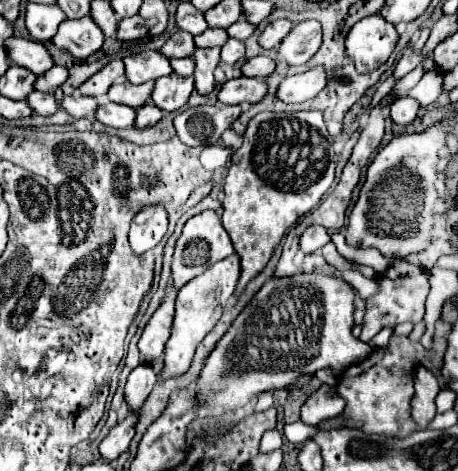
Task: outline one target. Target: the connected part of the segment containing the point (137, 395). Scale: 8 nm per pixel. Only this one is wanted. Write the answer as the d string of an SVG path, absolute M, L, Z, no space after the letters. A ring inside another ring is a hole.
M147 364L137 366L129 374L127 384L125 384L125 402L131 412L137 412L143 406L143 402L147 400L147 396L151 394L151 390L155 386L155 382L157 382L157 374Z

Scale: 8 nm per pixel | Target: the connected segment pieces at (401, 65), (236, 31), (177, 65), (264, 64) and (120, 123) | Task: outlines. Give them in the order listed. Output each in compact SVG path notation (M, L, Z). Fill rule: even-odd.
M407 46L405 50L403 50L403 56L401 56L401 60L397 62L397 66L395 66L395 72L393 72L393 76L395 76L395 80L399 80L399 78L403 78L405 74L409 74L417 64L421 64L421 54L419 52L415 52L413 50L413 46Z
M241 18L241 20L237 20L235 24L231 24L231 26L227 28L227 34L229 34L231 38L243 42L243 40L247 40L247 38L253 34L253 30L255 30L255 26L249 24L245 18Z
M173 58L171 60L171 68L179 76L193 76L195 62L193 62L193 58Z
M255 56L245 60L245 64L241 66L243 76L257 76L257 78L267 78L269 74L275 72L275 62L267 56Z
M101 104L95 112L95 118L109 126L109 128L129 128L133 126L133 120L135 120L135 110L133 108L127 108L123 104Z

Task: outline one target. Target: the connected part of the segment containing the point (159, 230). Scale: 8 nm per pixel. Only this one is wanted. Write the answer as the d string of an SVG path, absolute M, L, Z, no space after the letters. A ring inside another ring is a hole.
M153 204L143 208L131 222L129 246L139 256L161 242L167 232L167 212L163 206Z

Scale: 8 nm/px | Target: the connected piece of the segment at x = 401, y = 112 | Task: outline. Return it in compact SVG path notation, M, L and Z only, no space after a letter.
M401 96L399 100L395 100L391 104L391 120L399 126L407 126L415 120L417 116L417 110L419 110L419 102L409 98L409 96Z

